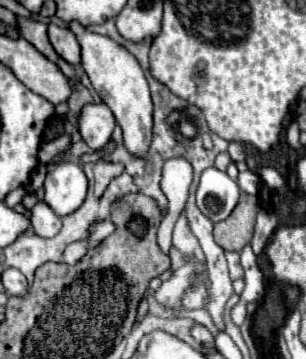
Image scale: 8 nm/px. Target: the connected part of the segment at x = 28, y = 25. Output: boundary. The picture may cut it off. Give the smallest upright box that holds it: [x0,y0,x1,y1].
[16,17,74,77]

